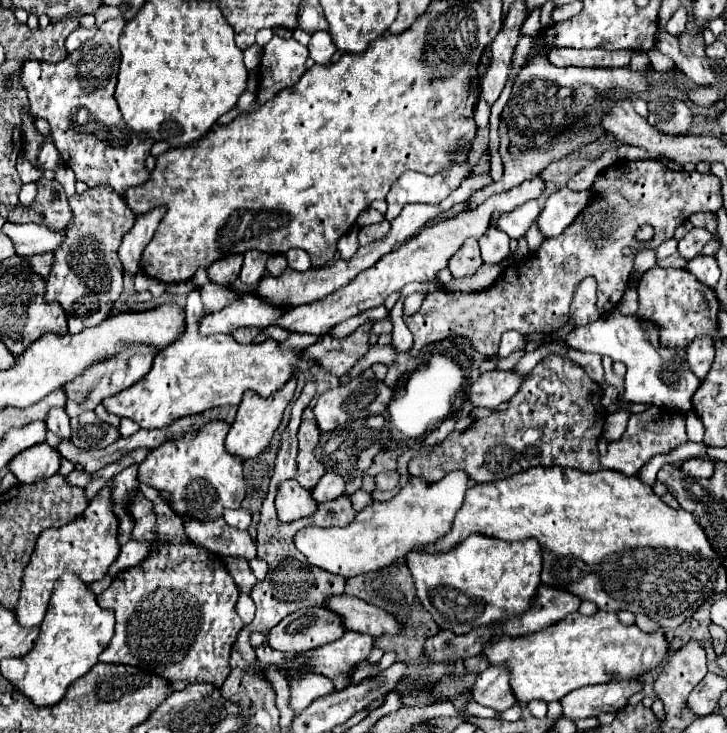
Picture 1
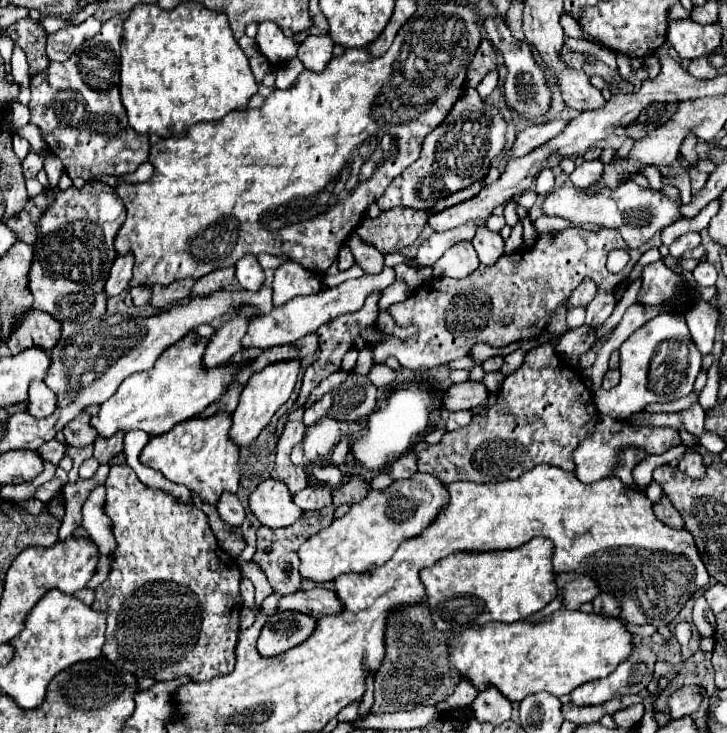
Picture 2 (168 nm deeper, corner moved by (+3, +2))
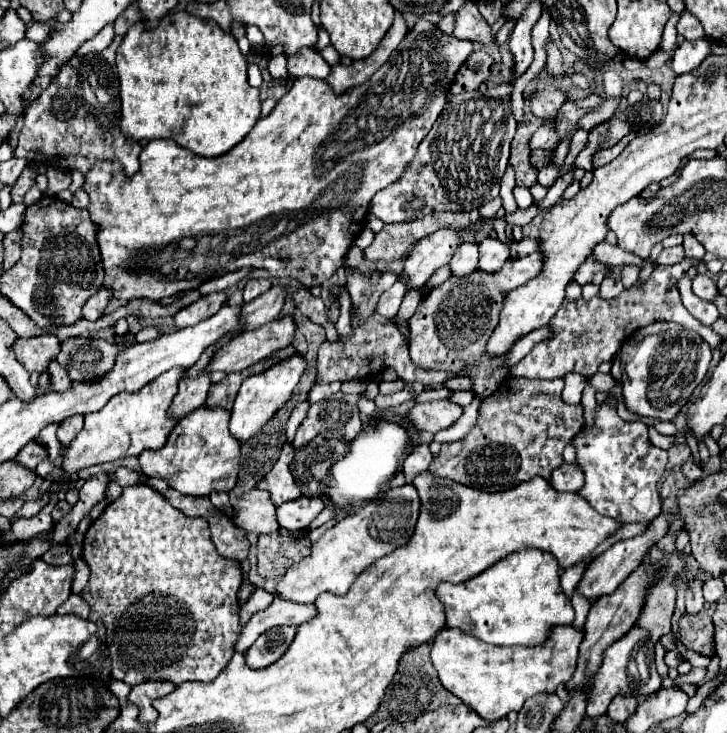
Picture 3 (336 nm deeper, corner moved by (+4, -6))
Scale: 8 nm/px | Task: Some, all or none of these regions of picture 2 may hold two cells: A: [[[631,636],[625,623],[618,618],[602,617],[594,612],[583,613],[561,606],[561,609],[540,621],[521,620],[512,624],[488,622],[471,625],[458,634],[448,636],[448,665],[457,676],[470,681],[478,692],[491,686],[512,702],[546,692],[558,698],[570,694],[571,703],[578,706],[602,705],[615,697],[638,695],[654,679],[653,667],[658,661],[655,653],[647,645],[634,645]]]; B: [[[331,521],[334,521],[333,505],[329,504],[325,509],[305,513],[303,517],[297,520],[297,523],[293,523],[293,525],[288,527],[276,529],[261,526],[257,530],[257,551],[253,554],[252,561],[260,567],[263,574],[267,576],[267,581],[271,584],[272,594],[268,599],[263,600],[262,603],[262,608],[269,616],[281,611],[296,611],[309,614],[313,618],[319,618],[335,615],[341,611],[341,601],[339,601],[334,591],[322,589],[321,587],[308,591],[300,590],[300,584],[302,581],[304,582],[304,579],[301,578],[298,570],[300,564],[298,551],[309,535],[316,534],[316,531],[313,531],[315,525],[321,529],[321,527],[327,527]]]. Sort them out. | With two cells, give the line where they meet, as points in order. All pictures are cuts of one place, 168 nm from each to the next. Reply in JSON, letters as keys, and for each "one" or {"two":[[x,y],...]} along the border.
{"A":{"two":[[634,645],[629,655],[607,676],[589,680],[569,693]]},"B":{"two":[[299,590],[294,590],[281,596],[276,603],[277,611]]}}

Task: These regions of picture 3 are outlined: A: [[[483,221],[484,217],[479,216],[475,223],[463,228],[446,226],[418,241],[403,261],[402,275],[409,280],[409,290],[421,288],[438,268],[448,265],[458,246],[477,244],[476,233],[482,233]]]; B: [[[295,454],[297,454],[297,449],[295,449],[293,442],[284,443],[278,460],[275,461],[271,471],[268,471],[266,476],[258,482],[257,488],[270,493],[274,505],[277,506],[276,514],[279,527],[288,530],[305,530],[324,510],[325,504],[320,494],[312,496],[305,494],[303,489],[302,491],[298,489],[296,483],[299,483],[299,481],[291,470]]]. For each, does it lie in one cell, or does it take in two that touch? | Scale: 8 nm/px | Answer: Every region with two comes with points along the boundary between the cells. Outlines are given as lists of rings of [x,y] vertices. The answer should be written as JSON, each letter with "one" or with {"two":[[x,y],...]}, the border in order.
{"A":"one","B":{"two":[[305,494],[291,500],[277,506]]}}

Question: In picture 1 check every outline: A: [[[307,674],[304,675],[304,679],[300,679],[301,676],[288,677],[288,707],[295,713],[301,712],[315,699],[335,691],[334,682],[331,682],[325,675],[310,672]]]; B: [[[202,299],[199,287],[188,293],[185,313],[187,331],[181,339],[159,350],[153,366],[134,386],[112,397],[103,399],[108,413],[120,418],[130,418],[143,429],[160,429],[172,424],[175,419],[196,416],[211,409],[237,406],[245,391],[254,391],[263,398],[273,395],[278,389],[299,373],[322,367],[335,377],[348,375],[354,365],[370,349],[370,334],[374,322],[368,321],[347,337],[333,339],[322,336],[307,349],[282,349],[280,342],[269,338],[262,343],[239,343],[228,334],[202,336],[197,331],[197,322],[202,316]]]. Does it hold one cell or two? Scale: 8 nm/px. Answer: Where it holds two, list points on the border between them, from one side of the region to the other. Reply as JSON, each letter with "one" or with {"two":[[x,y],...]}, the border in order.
{"A":"one","B":{"two":[[303,350],[301,354],[305,358],[313,358],[321,366]]}}

